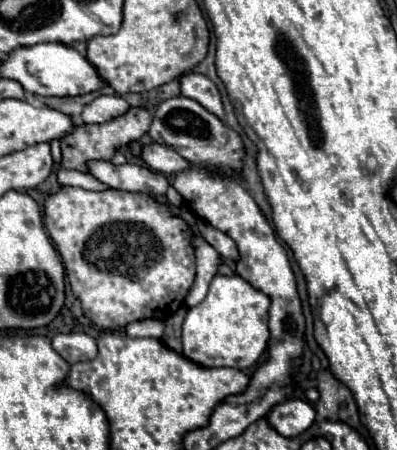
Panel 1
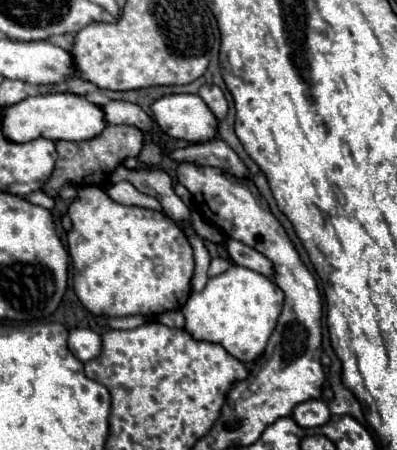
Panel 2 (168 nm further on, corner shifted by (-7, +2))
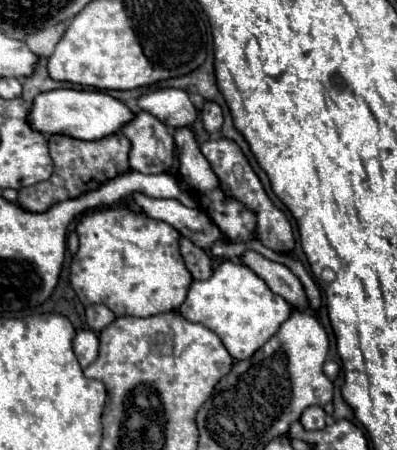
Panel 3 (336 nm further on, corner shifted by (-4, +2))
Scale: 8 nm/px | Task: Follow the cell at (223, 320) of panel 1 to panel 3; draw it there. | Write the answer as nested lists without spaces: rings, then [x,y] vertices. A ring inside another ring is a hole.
[[[223,261],[209,279],[191,283],[187,299],[179,311],[185,319],[203,323],[215,331],[229,355],[241,361],[251,357],[269,337],[279,331],[281,323],[291,315],[291,305],[283,297],[277,297],[247,265]]]

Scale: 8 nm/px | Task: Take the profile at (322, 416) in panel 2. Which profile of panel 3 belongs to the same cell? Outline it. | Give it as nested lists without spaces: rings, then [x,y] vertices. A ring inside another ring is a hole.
[[[309,407],[303,411],[301,423],[305,429],[323,429],[325,427],[325,411],[321,407]]]

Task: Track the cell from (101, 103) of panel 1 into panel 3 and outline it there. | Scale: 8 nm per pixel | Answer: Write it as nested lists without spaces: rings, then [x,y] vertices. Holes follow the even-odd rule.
[[[141,111],[123,129],[131,141],[129,163],[139,173],[165,173],[175,161],[175,143],[169,129],[153,115]]]

